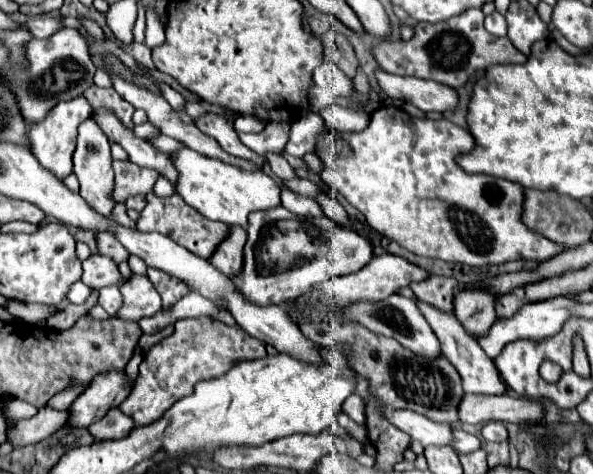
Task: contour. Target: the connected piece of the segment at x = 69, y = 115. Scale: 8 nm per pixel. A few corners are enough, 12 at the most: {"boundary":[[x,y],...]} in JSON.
{"boundary":[[79,96],[59,102],[29,126],[37,162],[65,180],[77,126],[91,106]]}

